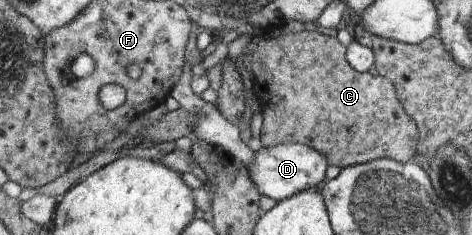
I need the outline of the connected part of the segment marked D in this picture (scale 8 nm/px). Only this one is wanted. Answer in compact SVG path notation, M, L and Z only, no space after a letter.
M287 142L275 147L262 147L258 152L249 155L255 157L253 163L247 166L253 183L259 187L263 196L277 202L291 199L301 191L321 187L327 175L327 167L330 166L329 161L319 151L300 143Z

